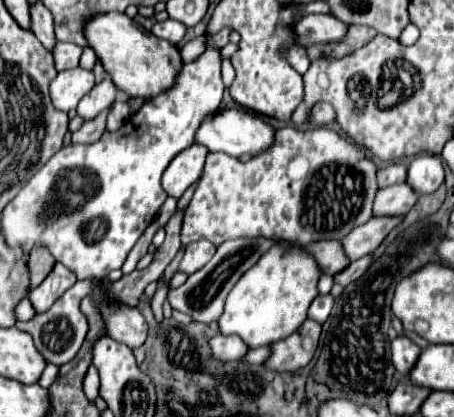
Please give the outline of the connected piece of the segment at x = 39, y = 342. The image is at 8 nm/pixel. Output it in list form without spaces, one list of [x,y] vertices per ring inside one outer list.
[[[80,280],[46,314],[36,314],[30,322],[16,322],[18,330],[28,332],[34,338],[34,346],[46,358],[46,362],[62,366],[62,364],[70,362],[76,356],[76,352],[80,350],[80,346],[88,334],[88,320],[80,310],[80,302],[96,286],[98,286],[98,280]]]

